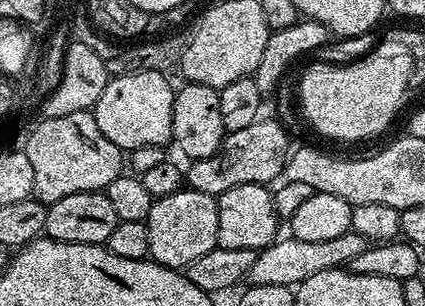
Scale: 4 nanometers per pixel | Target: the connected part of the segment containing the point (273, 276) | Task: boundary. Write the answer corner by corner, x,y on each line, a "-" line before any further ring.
353,231
340,235
336,239
321,241
321,243
304,243
300,239
286,235
281,239
275,239
268,248
261,250
255,256
248,281
250,285
289,285
296,287
304,279
308,279
320,271
349,266
350,261
356,259
356,255
360,255
360,251
364,251
367,247
367,240

